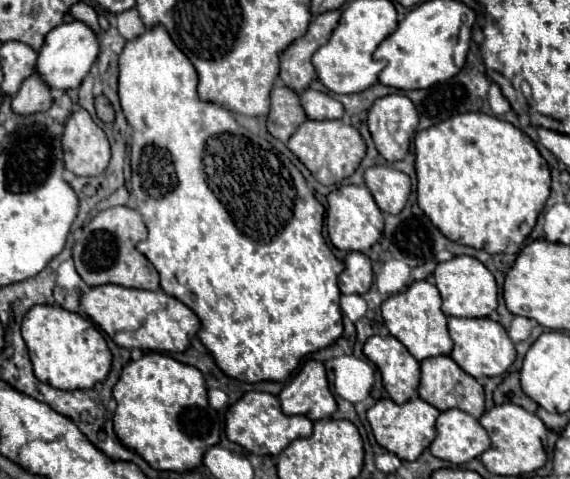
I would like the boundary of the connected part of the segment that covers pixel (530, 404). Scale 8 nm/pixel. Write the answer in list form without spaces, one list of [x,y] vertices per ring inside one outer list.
[[[517,372],[509,374],[509,376],[495,388],[493,400],[495,400],[495,404],[505,404],[505,402],[519,404],[519,406],[523,406],[527,412],[535,412],[535,410],[537,410],[537,404],[521,390],[519,374],[517,374]]]

